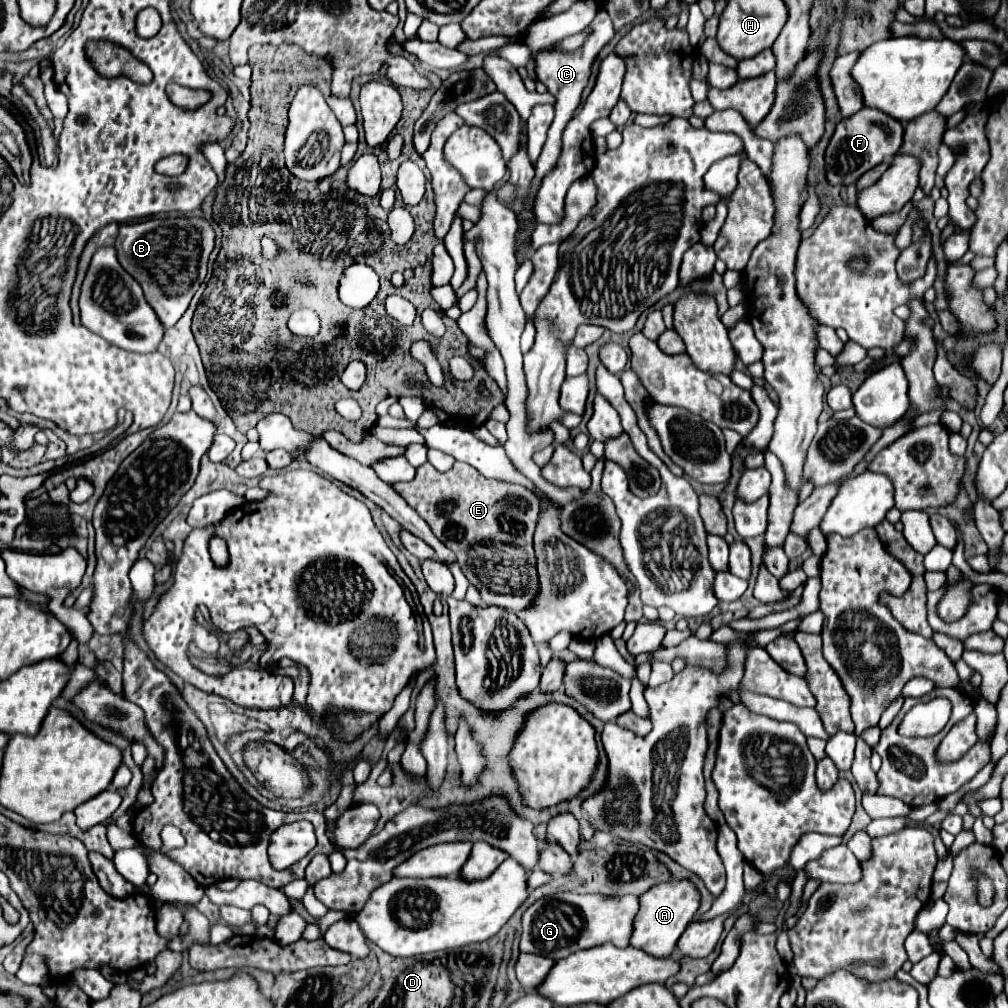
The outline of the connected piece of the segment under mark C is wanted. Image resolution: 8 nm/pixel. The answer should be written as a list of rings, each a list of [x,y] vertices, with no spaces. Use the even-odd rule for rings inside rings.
[[[598,5],[598,13],[596,13],[594,21],[588,25],[588,29],[590,29],[590,33],[588,33],[586,41],[584,41],[584,31],[582,31],[582,33],[580,33],[580,39],[564,39],[564,41],[560,41],[560,43],[554,45],[554,47],[562,47],[562,49],[566,49],[566,47],[572,49],[572,47],[574,47],[574,51],[570,51],[570,53],[562,53],[562,51],[550,49],[550,51],[536,53],[536,55],[534,55],[534,71],[536,71],[538,81],[542,81],[542,83],[548,87],[548,91],[550,91],[558,101],[556,101],[556,117],[554,117],[550,129],[548,129],[546,145],[542,147],[542,153],[540,153],[538,161],[536,161],[536,177],[534,177],[534,187],[532,187],[530,203],[534,201],[534,195],[536,195],[536,191],[538,191],[538,185],[540,185],[542,177],[554,167],[554,163],[556,163],[556,159],[558,159],[558,155],[560,155],[560,145],[562,145],[562,143],[560,143],[560,137],[562,137],[562,131],[564,131],[566,123],[572,119],[572,113],[574,113],[574,109],[576,109],[578,103],[580,103],[580,95],[582,95],[584,87],[588,85],[590,67],[592,67],[594,57],[596,57],[598,51],[614,37],[614,25],[612,25],[610,15],[606,13],[606,9],[604,9],[602,5]],[[582,41],[584,41],[584,45],[582,45],[580,49],[576,49]]]

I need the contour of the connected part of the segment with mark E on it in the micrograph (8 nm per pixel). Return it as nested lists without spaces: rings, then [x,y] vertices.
[[[424,463],[418,467],[414,481],[394,483],[394,489],[416,509],[436,537],[458,555],[458,563],[464,565],[464,575],[480,591],[486,605],[502,605],[512,611],[522,611],[534,603],[534,597],[538,597],[538,569],[532,535],[538,523],[538,497],[532,491],[522,485],[486,479],[466,463],[456,463],[448,473],[440,473],[432,463]]]

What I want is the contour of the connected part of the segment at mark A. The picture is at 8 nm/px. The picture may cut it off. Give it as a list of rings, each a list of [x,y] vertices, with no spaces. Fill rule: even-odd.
[[[690,881],[654,885],[640,897],[640,909],[638,909],[638,917],[634,917],[634,935],[630,937],[630,945],[650,953],[652,957],[672,955],[678,937],[694,919],[698,905],[700,905],[700,893]]]

